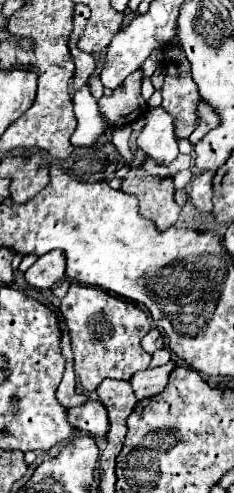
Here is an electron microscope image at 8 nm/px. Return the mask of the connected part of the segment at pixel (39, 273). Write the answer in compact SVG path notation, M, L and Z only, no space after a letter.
M50 250L24 272L24 280L34 288L54 288L60 280L64 280L64 270L66 258L62 252Z

